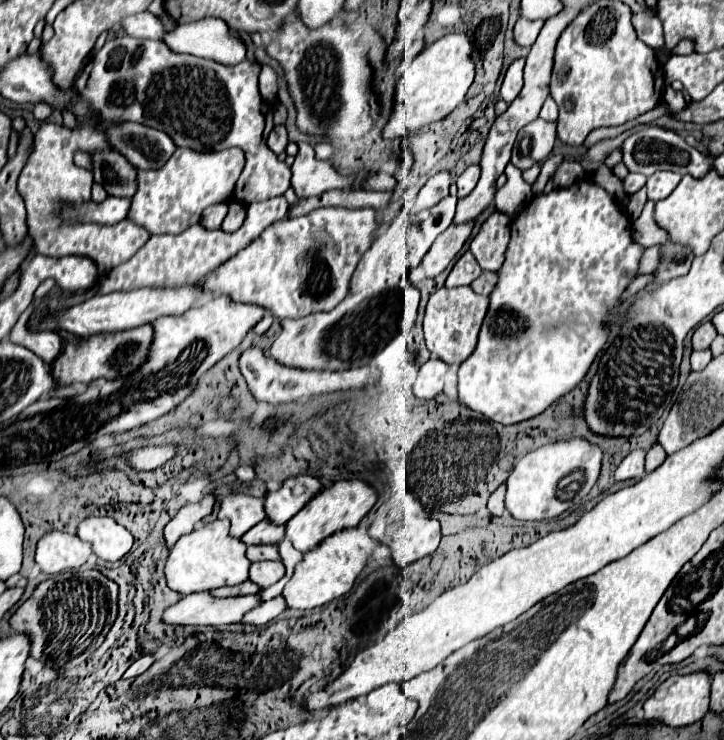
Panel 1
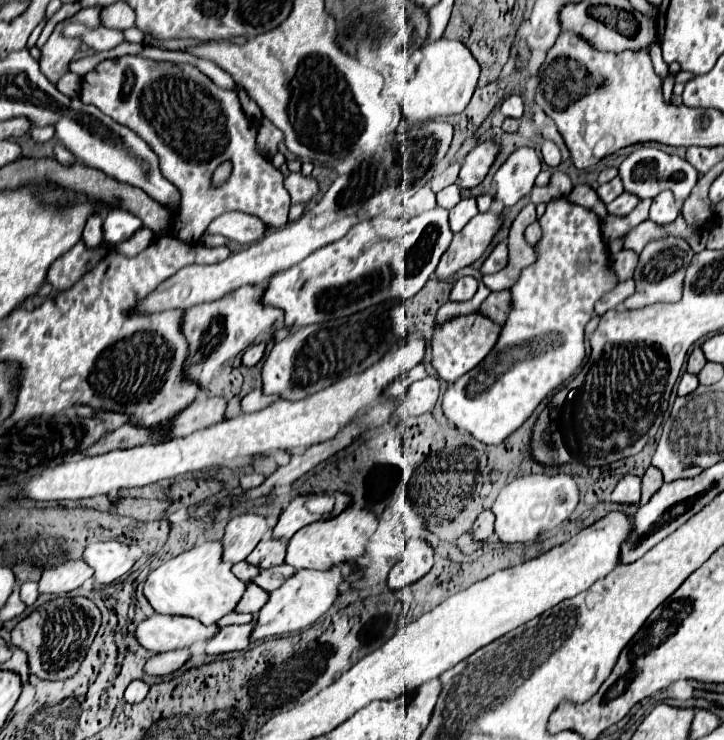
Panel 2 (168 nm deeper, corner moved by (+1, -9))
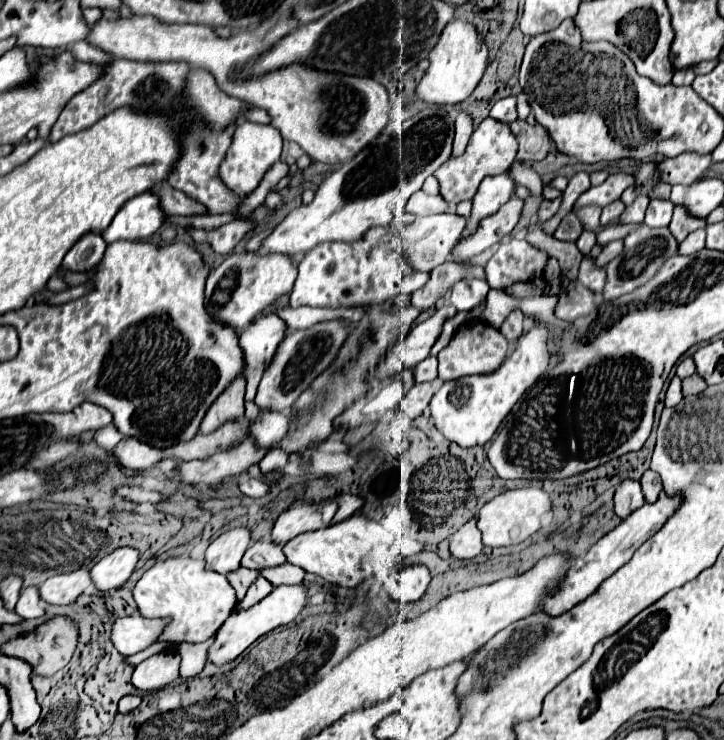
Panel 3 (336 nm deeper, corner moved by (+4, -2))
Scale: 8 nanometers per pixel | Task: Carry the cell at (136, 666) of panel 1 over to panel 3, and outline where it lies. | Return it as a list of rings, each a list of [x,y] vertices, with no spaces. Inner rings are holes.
[[[125,696],[125,698],[121,698],[117,712],[119,712],[119,714],[129,714],[129,712],[135,710],[139,704],[141,704],[141,698],[139,698],[139,696]]]

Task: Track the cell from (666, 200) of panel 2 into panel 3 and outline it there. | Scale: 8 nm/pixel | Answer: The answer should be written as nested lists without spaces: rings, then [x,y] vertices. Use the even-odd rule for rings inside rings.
[[[651,200],[649,208],[647,208],[647,212],[645,212],[643,224],[651,226],[651,228],[669,226],[671,214],[673,214],[673,204],[671,204],[669,200]]]

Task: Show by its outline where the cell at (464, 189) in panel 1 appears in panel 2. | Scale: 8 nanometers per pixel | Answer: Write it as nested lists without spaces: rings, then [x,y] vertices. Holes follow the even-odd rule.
[[[464,197],[454,209],[450,209],[450,229],[460,231],[474,215],[478,215],[476,197]]]

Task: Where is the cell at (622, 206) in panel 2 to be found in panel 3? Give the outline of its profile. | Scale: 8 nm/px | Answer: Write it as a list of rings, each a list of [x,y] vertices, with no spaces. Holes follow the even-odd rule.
[[[615,200],[609,206],[605,206],[603,214],[601,214],[601,228],[605,228],[605,226],[613,224],[615,220],[619,220],[619,216],[621,216],[623,210],[625,210],[625,204],[621,200]]]

